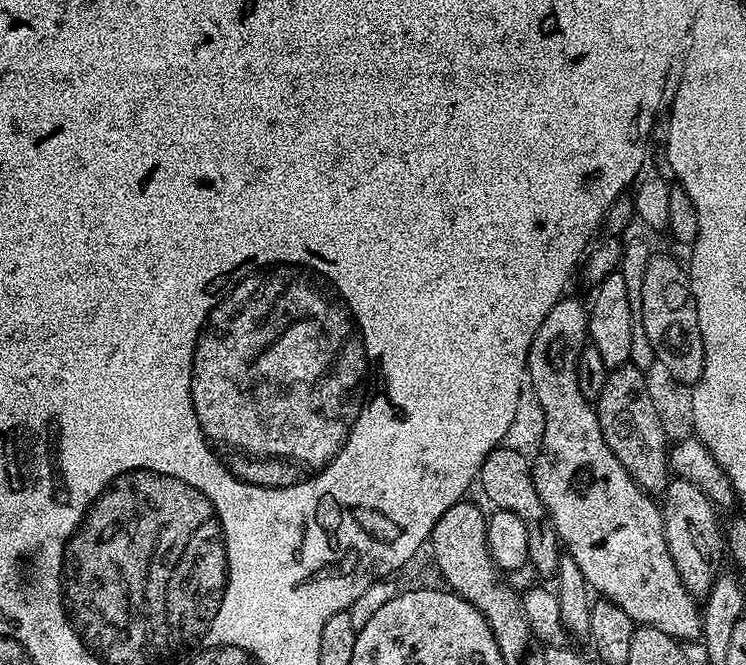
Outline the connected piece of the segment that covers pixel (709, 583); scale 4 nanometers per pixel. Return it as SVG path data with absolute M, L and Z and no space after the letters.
M676 478L662 493L662 511L670 558L674 558L674 566L678 566L678 574L686 590L690 590L694 597L704 598L722 573L724 560L726 562L725 533L722 522L720 524L716 517L717 505L706 498L706 494L702 494L694 482Z

